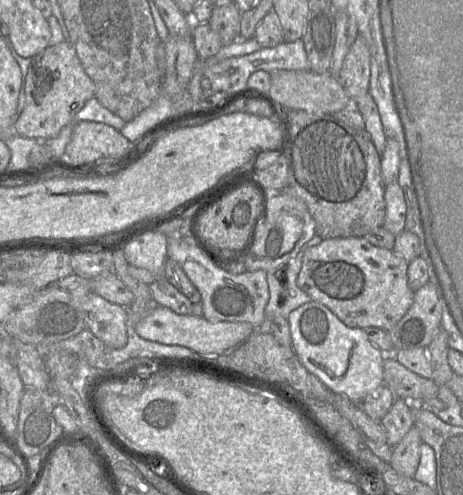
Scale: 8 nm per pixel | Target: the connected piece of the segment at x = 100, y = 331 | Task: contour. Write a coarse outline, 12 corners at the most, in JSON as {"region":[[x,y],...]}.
{"region":[[91,292],[80,304],[111,348],[127,343],[127,309]]}

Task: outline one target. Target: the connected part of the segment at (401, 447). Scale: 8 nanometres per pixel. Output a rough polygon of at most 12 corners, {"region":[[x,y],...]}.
{"region":[[412,426],[392,450],[390,466],[413,478],[422,438]]}

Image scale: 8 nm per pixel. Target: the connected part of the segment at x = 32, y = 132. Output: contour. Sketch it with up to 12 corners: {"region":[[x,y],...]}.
{"region":[[71,42],[31,59],[14,133],[53,138],[93,97]]}

